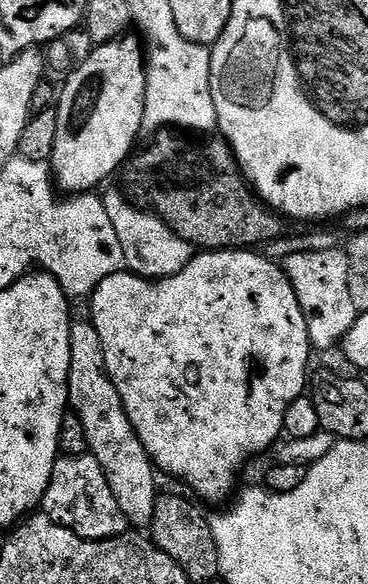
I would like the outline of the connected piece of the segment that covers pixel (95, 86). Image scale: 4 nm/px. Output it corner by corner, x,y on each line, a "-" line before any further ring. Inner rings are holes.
127,34
118,37
117,40
108,42
107,44
97,45
87,55
86,60
74,69
64,80
61,85
62,97
56,103
56,111
58,117
56,118
56,146
54,147
54,154
52,157
52,176
56,181
57,187
66,194
90,194
95,191
97,184
102,184
110,175
117,173
119,169
125,165
126,161
130,159
132,153
135,151
136,143
134,139
137,138
138,132
143,131
142,119
144,118
144,98
146,97
146,62
144,59
144,45
137,35

